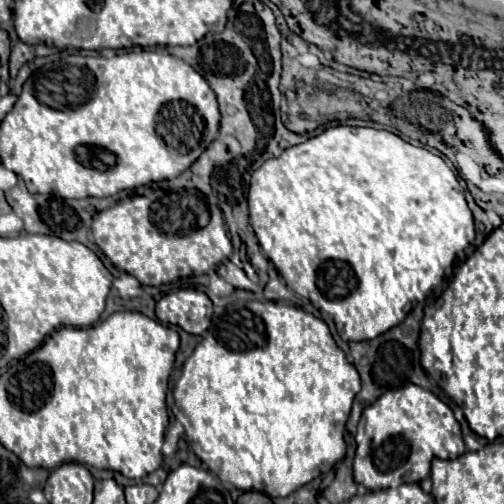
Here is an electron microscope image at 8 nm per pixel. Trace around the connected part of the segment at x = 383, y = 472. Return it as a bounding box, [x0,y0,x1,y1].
[354,384,466,490]

